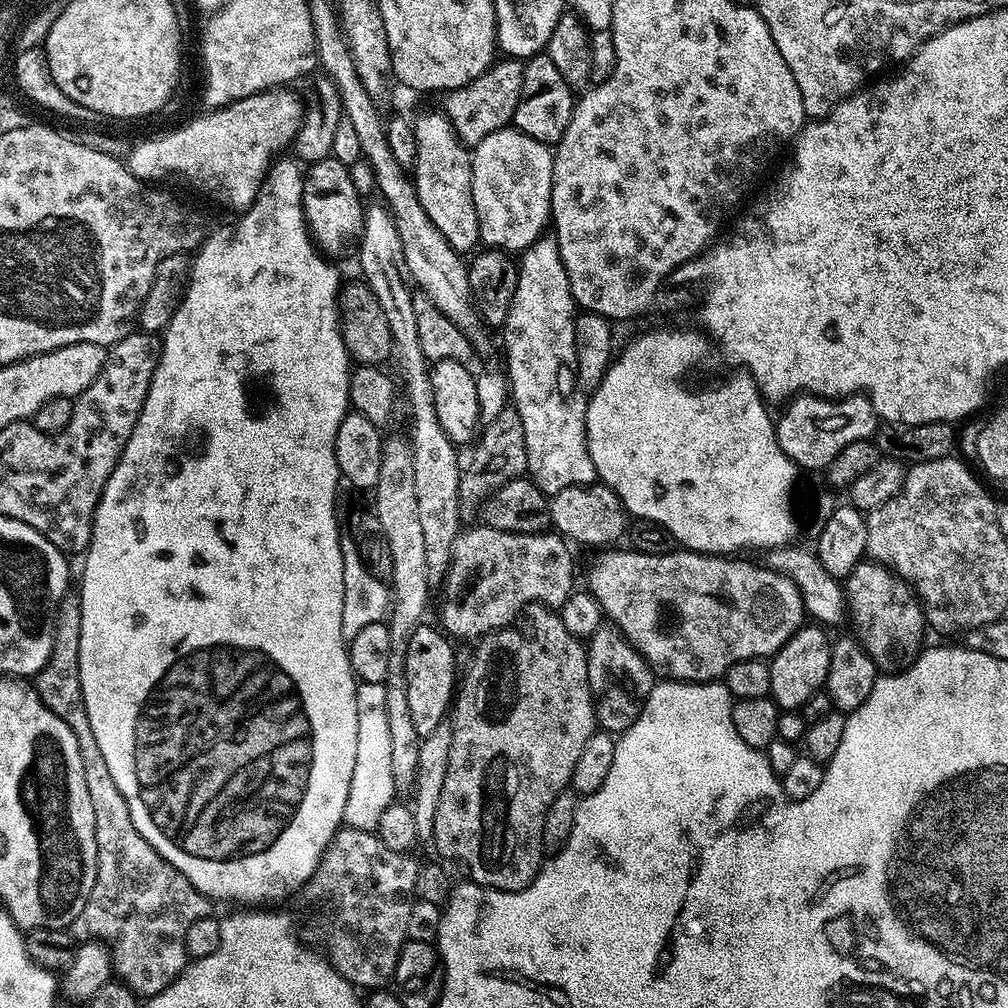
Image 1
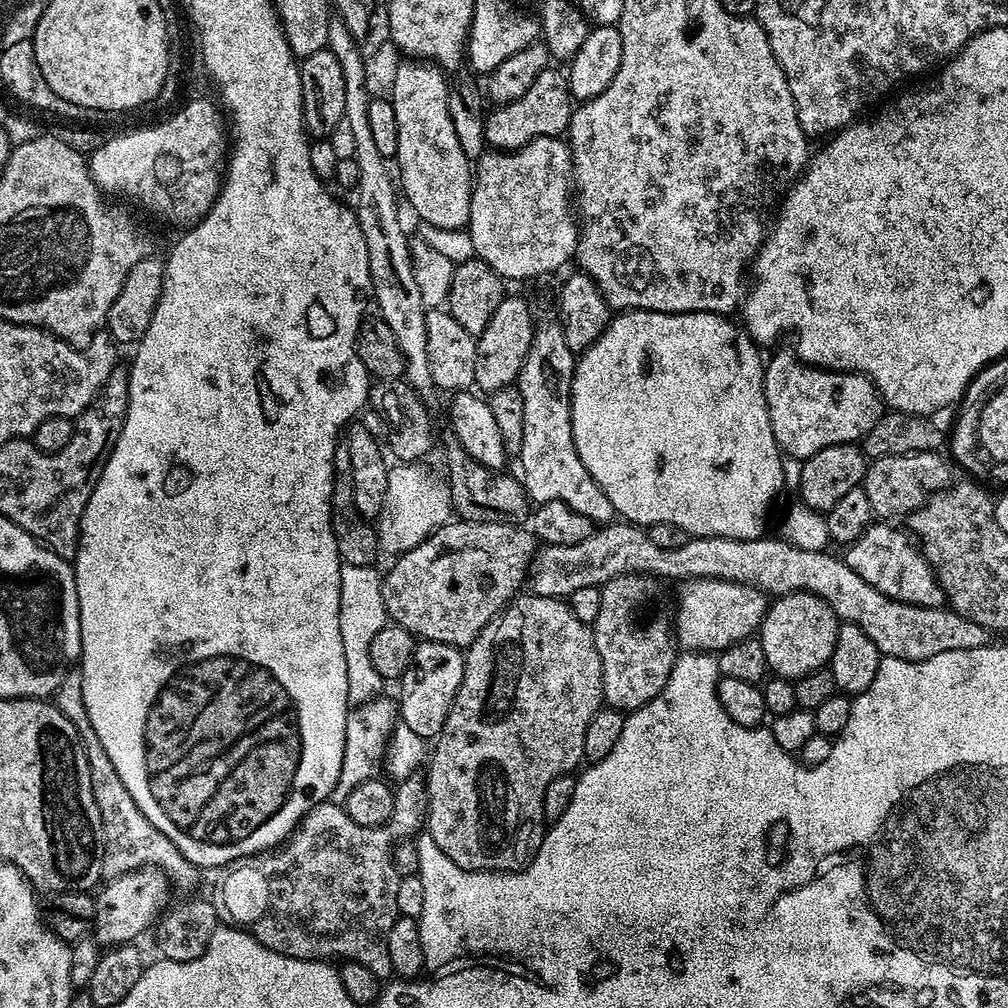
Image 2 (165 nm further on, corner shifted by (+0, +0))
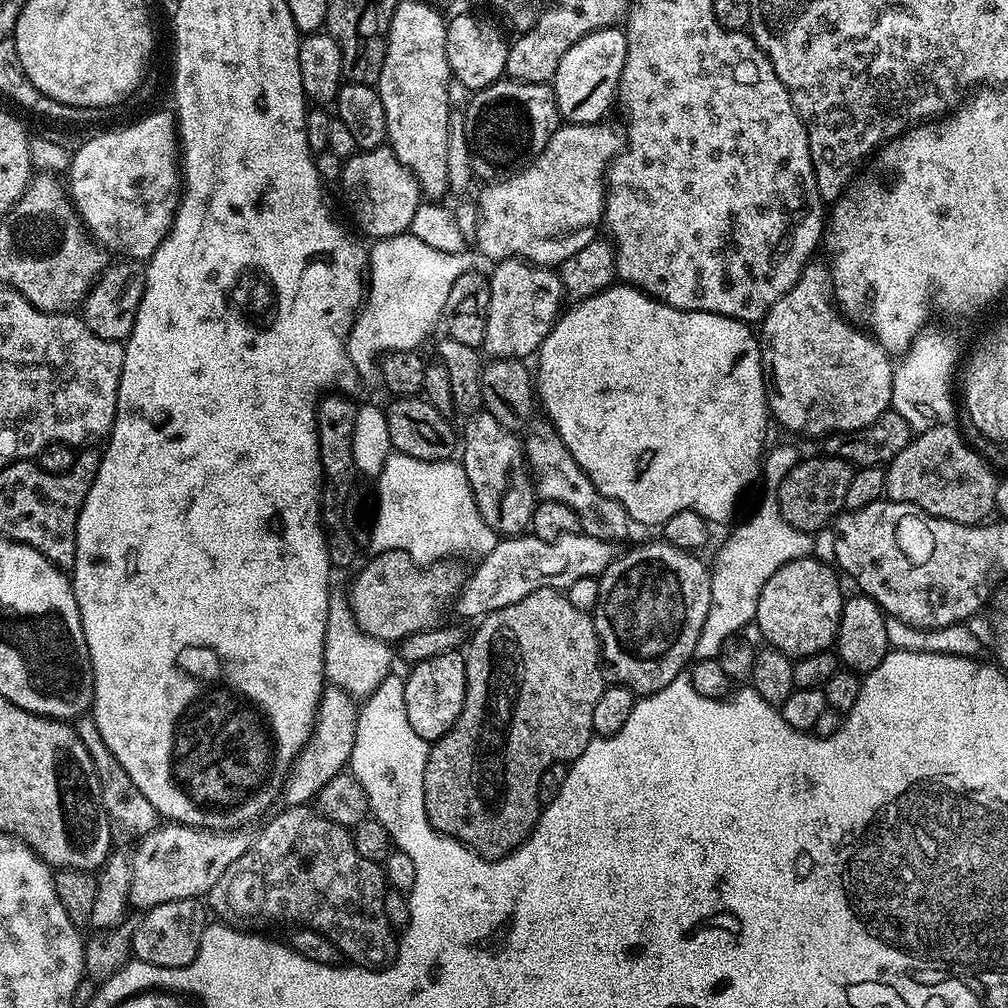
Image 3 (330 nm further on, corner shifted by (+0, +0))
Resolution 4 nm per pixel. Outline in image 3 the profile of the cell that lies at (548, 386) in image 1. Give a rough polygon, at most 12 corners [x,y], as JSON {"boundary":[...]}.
{"boundary":[[551,423],[524,454],[540,500],[562,502],[585,536],[617,542],[634,521],[596,490]]}

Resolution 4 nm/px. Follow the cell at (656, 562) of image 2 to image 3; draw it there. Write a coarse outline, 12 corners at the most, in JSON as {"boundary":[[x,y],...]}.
{"boundary":[[497,539],[456,600],[483,618],[543,588],[599,577],[609,541]]}

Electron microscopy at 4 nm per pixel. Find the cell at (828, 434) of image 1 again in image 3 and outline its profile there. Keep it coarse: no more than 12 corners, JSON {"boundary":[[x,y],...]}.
{"boundary":[[809,262],[759,329],[771,419],[823,438],[892,403],[893,361]]}

